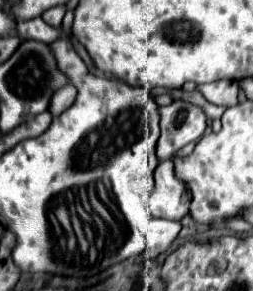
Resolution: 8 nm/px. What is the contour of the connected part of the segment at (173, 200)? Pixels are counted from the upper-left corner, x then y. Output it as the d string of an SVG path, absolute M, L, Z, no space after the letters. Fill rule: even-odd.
M167 159L159 163L155 171L155 187L149 199L153 217L181 221L189 213L189 201L191 201L189 191L173 175L173 161Z

